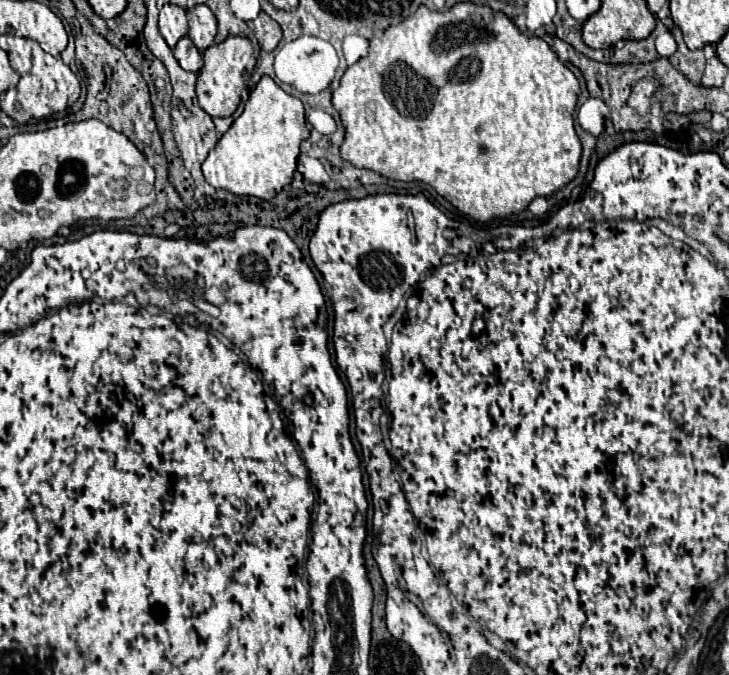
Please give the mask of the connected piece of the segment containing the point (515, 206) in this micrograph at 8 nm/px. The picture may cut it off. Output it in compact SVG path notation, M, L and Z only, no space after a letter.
M459 2L445 12L431 12L427 6L421 6L409 20L403 20L397 26L389 26L383 36L377 36L369 42L369 54L349 66L341 78L337 90L333 90L333 106L341 116L345 126L345 142L341 146L343 160L351 162L355 168L367 168L381 176L399 182L419 180L429 184L437 194L449 200L457 210L471 216L473 220L493 220L509 214L519 214L527 204L537 196L551 196L563 186L567 186L579 170L581 160L581 142L573 128L573 112L579 100L579 80L575 74L557 58L549 44L541 38L521 34L517 26L503 12L493 12L487 4Z

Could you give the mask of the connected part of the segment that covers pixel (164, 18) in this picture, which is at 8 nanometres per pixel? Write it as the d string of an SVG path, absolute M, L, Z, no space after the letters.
M165 4L159 12L159 30L169 48L175 48L177 40L187 34L187 12L175 4Z

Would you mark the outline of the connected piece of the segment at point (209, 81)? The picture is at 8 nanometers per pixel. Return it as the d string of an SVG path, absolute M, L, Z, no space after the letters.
M229 36L227 40L223 40L221 44L211 44L205 52L203 52L203 68L199 70L197 76L197 100L199 106L209 114L209 116L231 116L237 106L241 104L241 92L245 91L251 80L257 56L253 50L253 44L249 42L249 38L243 36Z

